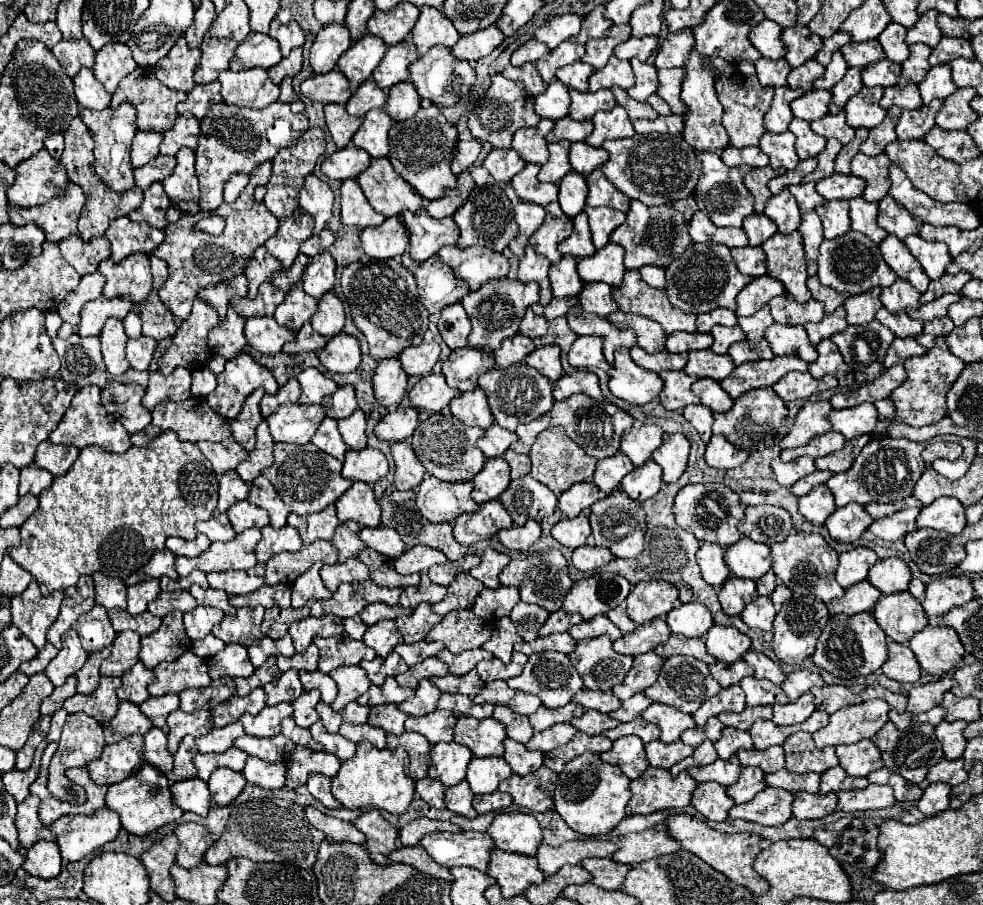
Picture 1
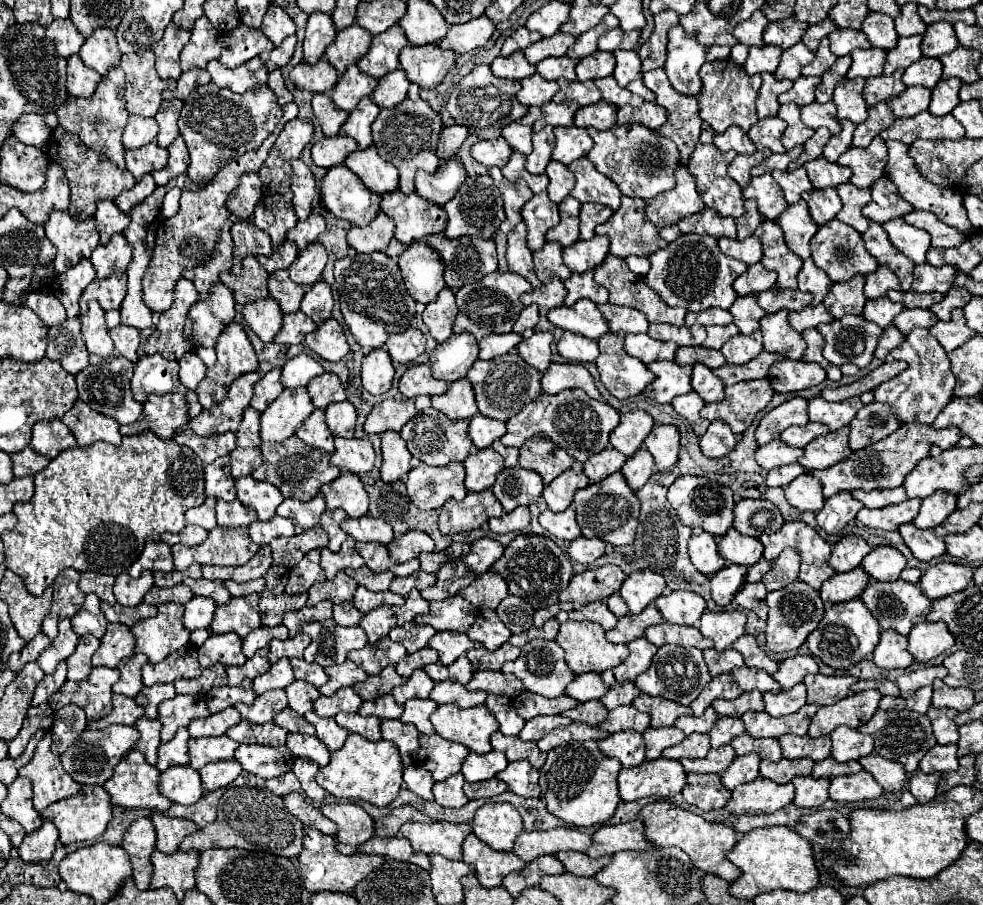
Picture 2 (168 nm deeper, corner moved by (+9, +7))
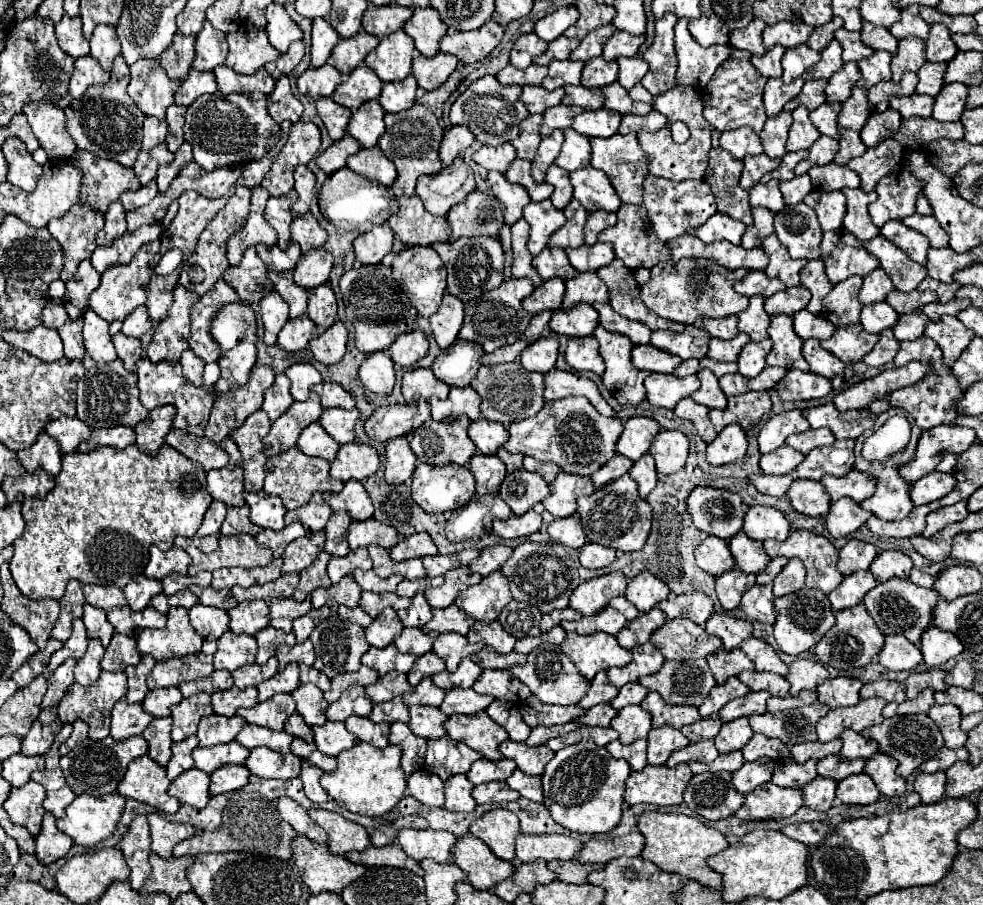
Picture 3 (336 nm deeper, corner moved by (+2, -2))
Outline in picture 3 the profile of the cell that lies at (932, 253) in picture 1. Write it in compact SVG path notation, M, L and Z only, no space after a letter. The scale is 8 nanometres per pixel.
M888 220L882 228L880 234L888 238L892 244L902 248L914 262L926 264L926 252L930 248L930 242L924 234L904 226L900 220Z

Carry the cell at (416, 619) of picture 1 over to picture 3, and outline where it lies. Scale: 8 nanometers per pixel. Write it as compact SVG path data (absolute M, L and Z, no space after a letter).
M420 590L412 598L412 606L406 610L398 610L398 616L404 626L424 626L432 618L432 608L424 598L424 592Z

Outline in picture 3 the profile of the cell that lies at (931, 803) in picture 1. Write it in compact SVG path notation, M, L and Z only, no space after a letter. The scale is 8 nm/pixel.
M934 772L934 774L918 774L914 780L914 790L920 794L924 804L936 804L942 800L946 788L946 774Z

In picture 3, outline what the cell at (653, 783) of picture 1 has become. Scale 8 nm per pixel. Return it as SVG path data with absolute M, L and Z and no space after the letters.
M678 764L676 768L668 766L644 766L638 772L632 772L626 782L626 802L634 804L654 804L654 806L678 806L682 804L682 794L692 778L688 764Z

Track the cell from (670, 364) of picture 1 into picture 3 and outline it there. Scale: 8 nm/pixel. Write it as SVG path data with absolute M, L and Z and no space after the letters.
M638 344L634 346L632 350L632 364L636 368L642 368L642 370L650 370L650 372L662 372L662 374L672 374L676 366L680 366L680 358L666 352L666 350L660 350L652 344Z

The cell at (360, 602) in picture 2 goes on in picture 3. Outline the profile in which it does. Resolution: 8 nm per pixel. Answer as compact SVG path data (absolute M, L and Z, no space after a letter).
M364 592L360 598L360 608L364 612L368 612L372 618L376 618L386 606L400 610L400 608L408 608L408 604L412 604L408 598L400 598L396 592Z

